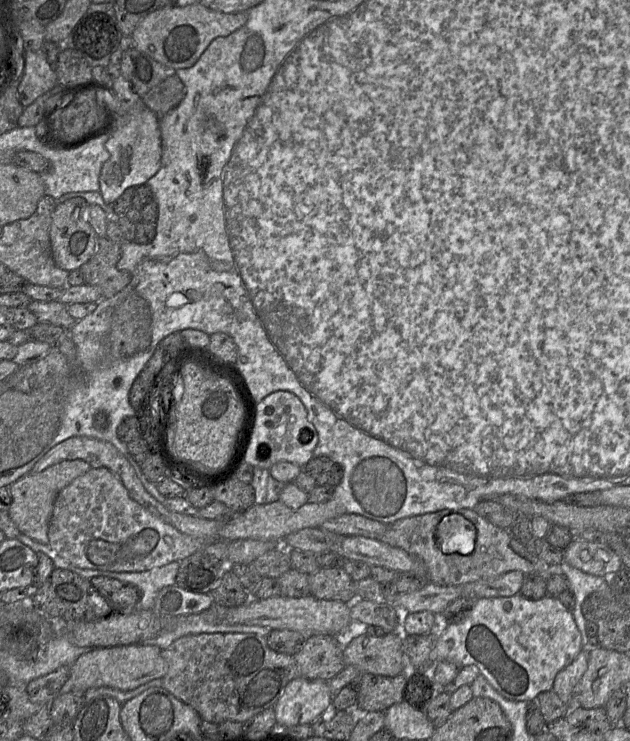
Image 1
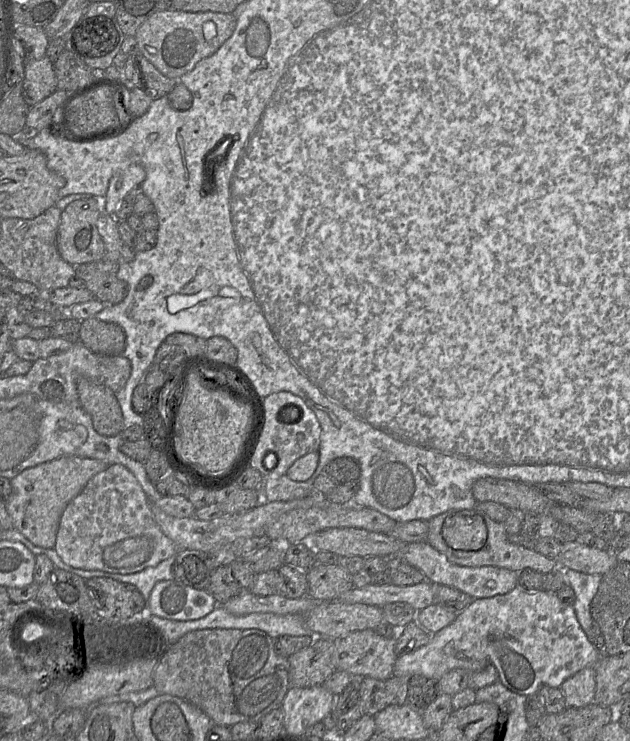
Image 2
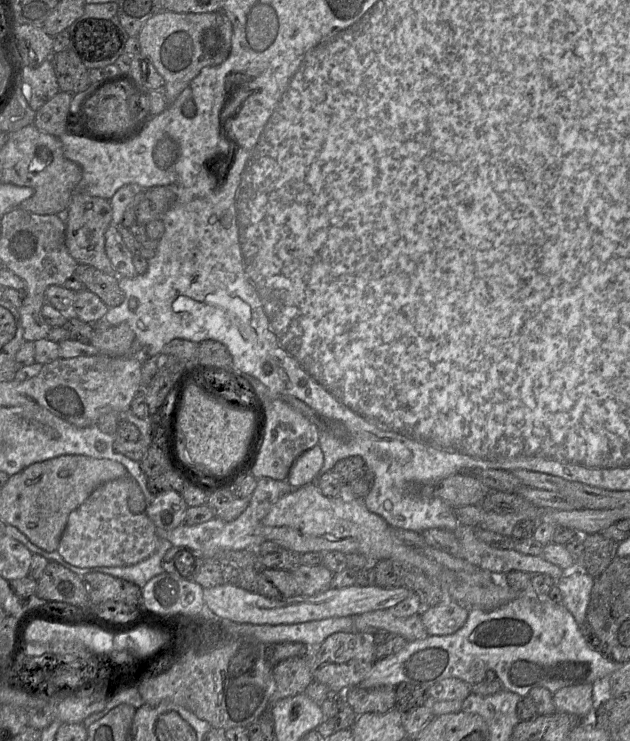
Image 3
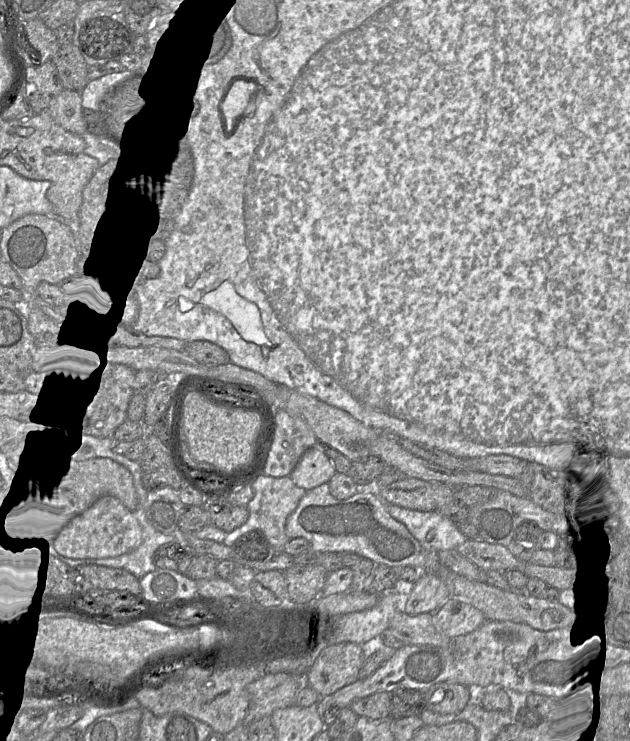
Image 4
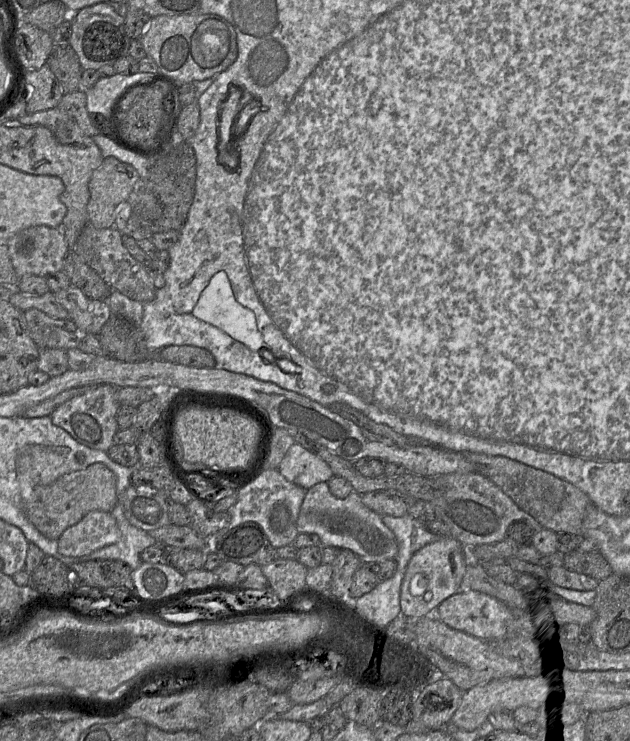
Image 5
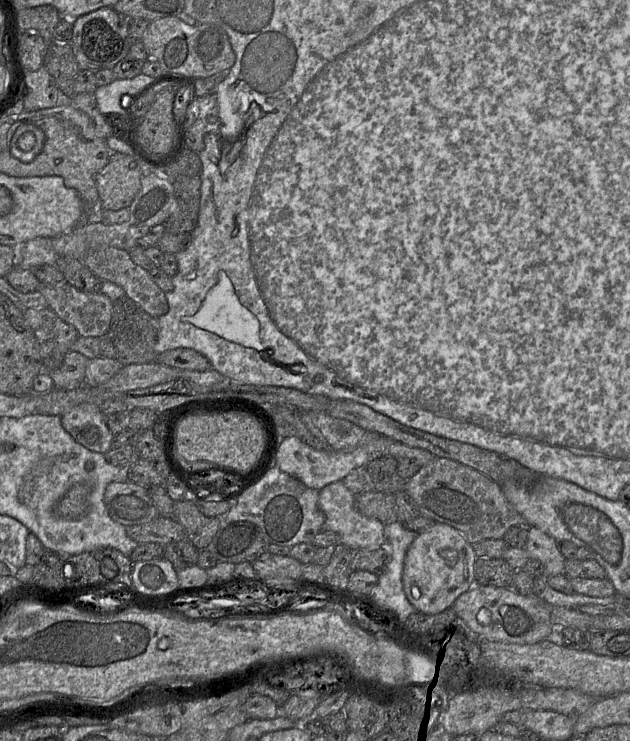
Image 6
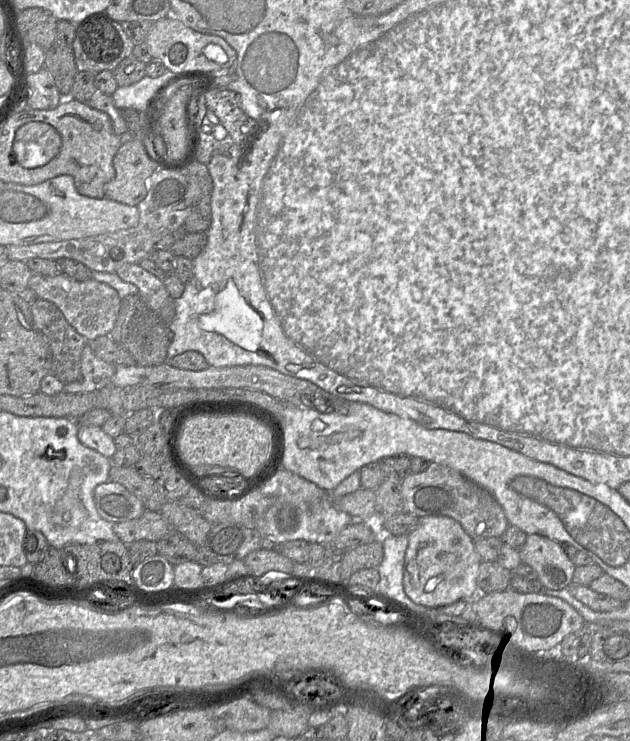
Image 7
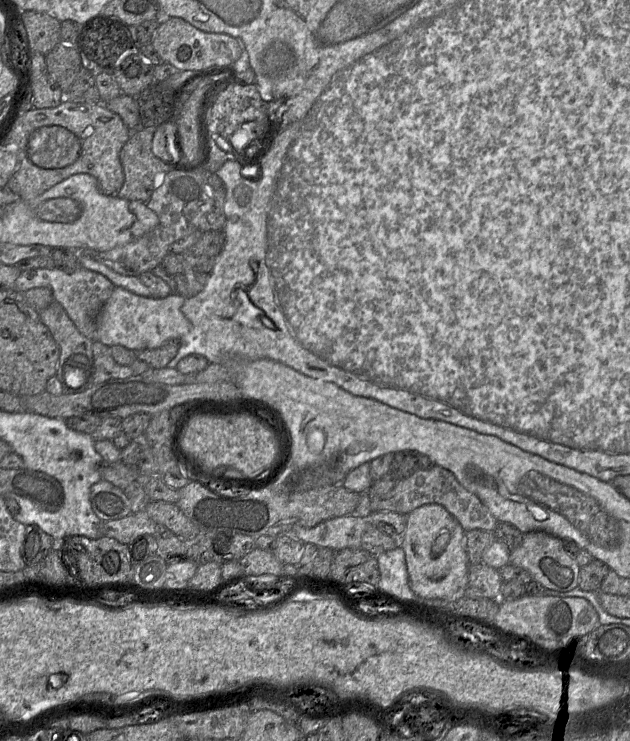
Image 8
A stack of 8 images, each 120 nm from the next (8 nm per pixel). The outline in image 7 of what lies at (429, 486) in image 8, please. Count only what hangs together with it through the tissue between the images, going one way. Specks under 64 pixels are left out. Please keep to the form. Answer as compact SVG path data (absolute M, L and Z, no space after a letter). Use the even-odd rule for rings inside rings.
M430 463L423 472L403 475L401 496L404 512L417 517L450 517L456 520L473 540L500 538L509 526L503 509L487 490L445 465Z

